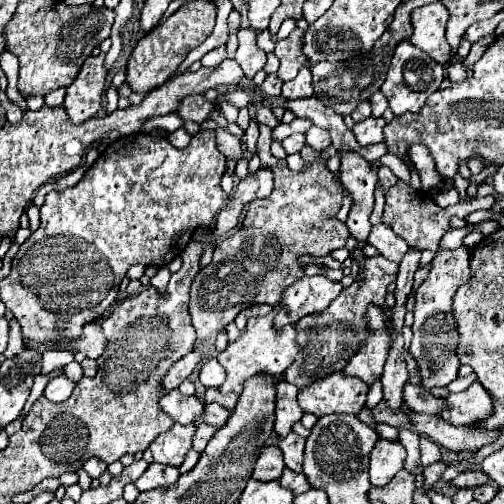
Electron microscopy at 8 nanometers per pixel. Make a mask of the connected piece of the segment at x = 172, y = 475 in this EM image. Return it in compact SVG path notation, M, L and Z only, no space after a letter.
M152 462L152 464L146 468L146 472L144 472L134 484L136 484L136 488L138 488L140 492L144 492L144 490L158 488L158 486L162 486L162 484L172 484L172 482L176 482L178 478L180 478L178 468L174 468L174 466L162 466L162 464Z

